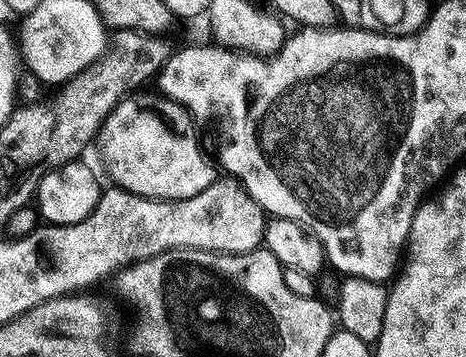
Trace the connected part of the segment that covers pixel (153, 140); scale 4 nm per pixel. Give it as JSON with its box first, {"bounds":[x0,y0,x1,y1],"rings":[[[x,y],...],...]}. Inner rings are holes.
{"bounds":[99,99,215,201],"rings":[[[122,99],[109,113],[99,132],[101,141],[101,157],[105,160],[105,169],[114,186],[126,189],[140,197],[154,197],[156,201],[182,201],[191,199],[191,195],[199,195],[215,180],[213,165],[201,154],[197,146],[197,137],[193,134],[195,128],[188,112],[180,107],[173,110],[165,109],[158,115],[155,110],[140,105],[137,101]]]}

